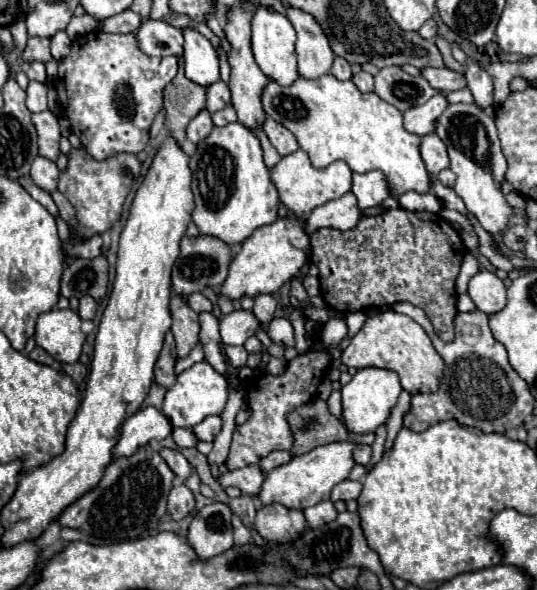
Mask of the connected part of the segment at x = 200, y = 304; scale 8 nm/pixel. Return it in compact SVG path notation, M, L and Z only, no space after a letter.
M202 293L190 295L190 297L188 297L188 305L190 305L196 313L200 313L200 311L212 313L212 303L210 303L210 299L208 299L206 295L202 295Z

